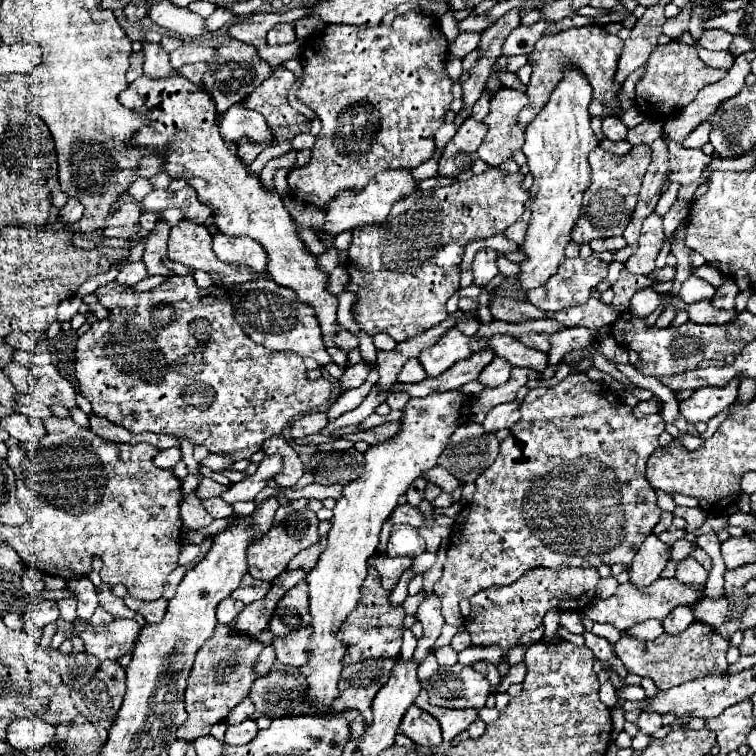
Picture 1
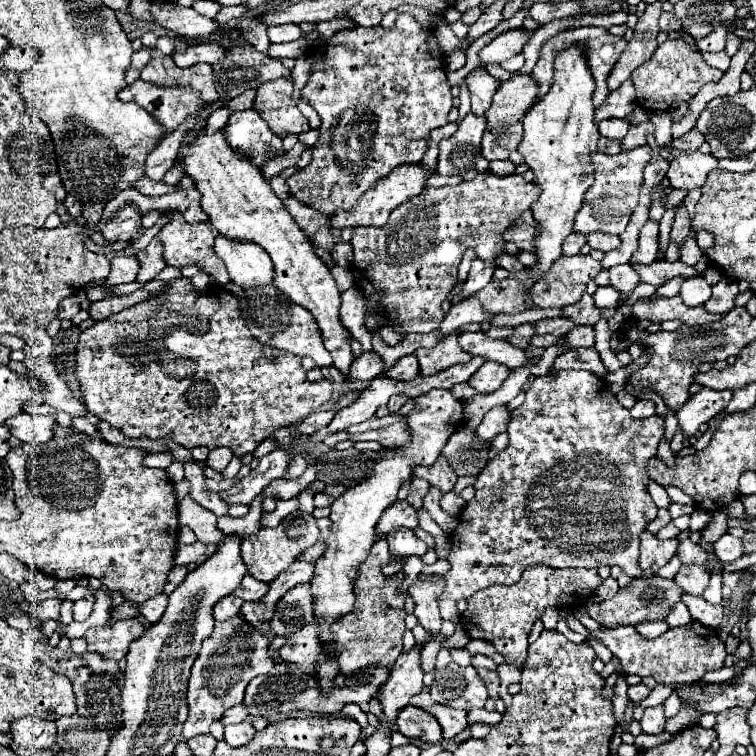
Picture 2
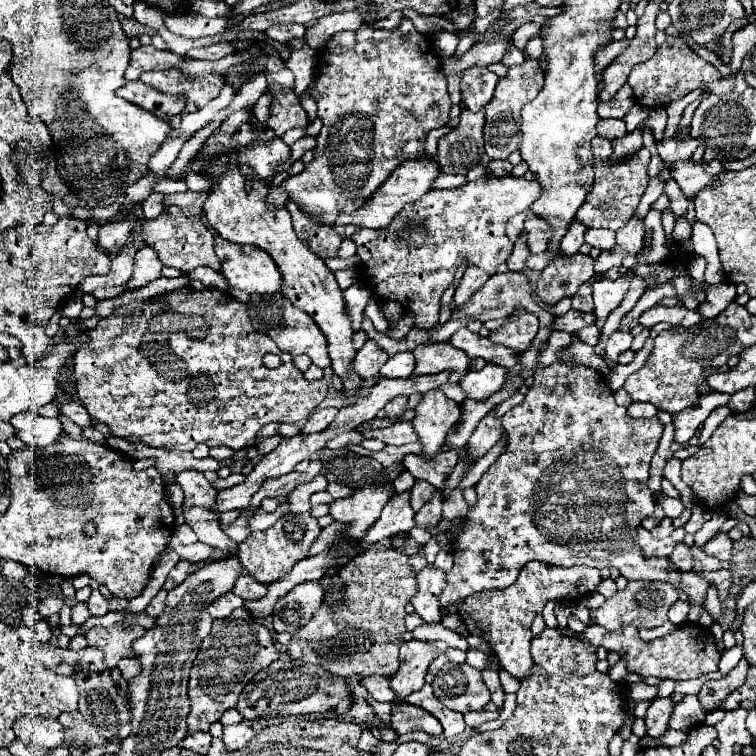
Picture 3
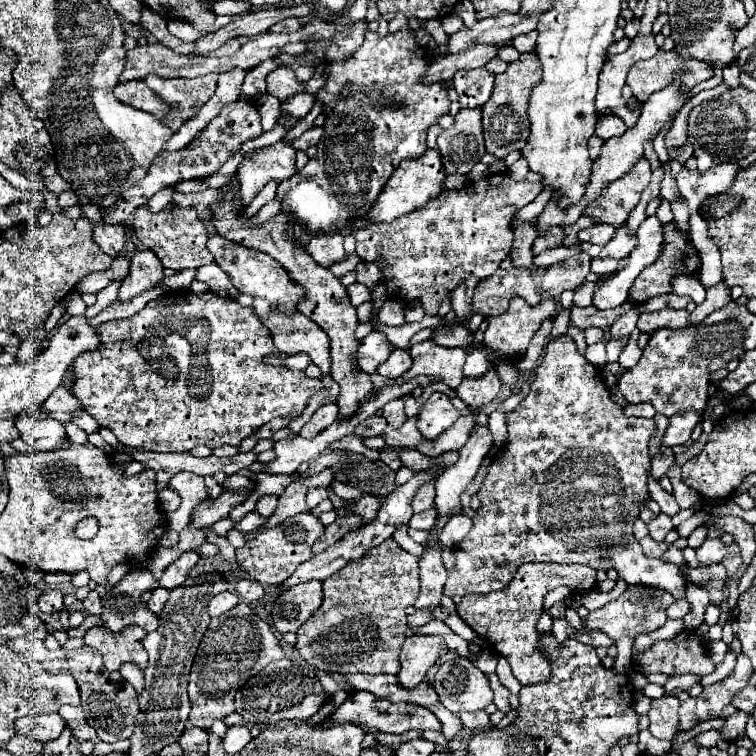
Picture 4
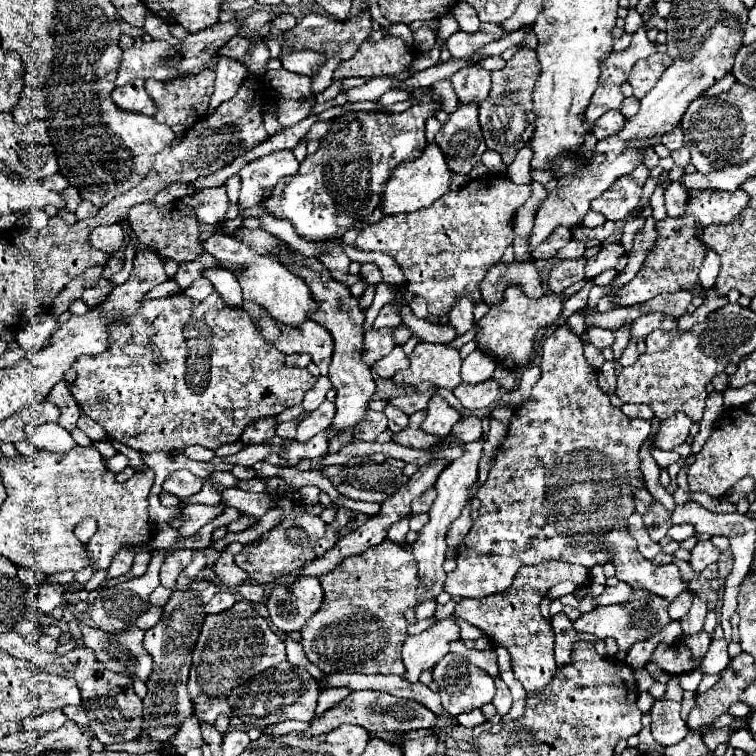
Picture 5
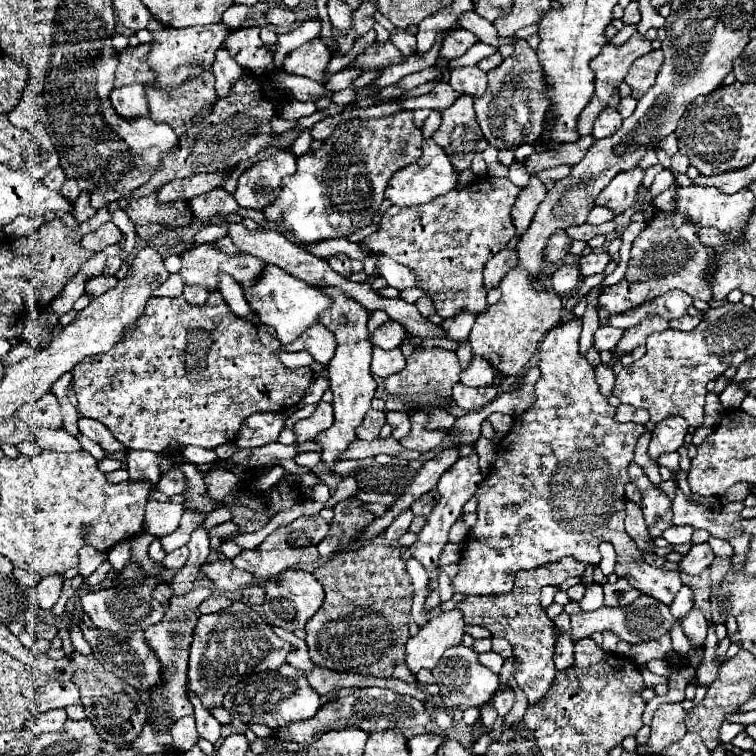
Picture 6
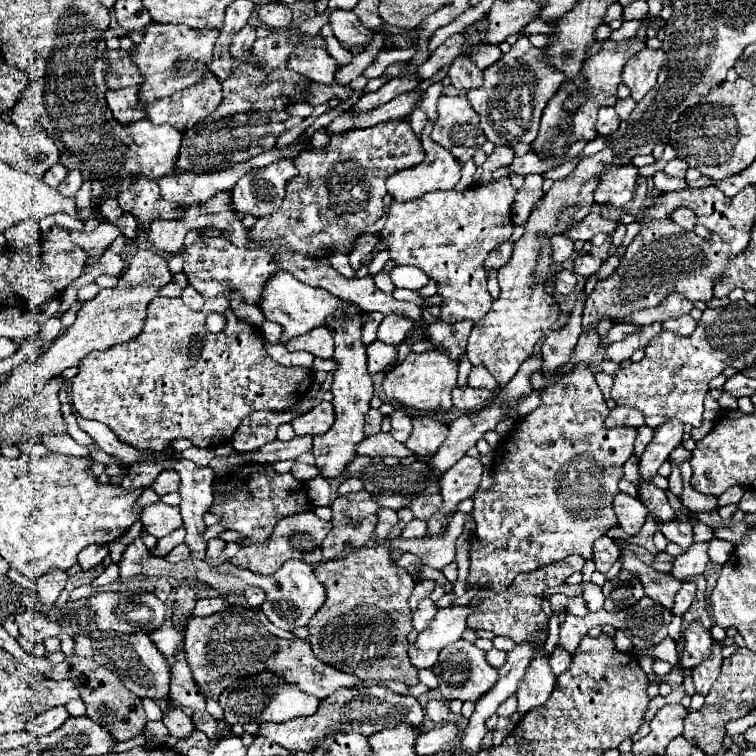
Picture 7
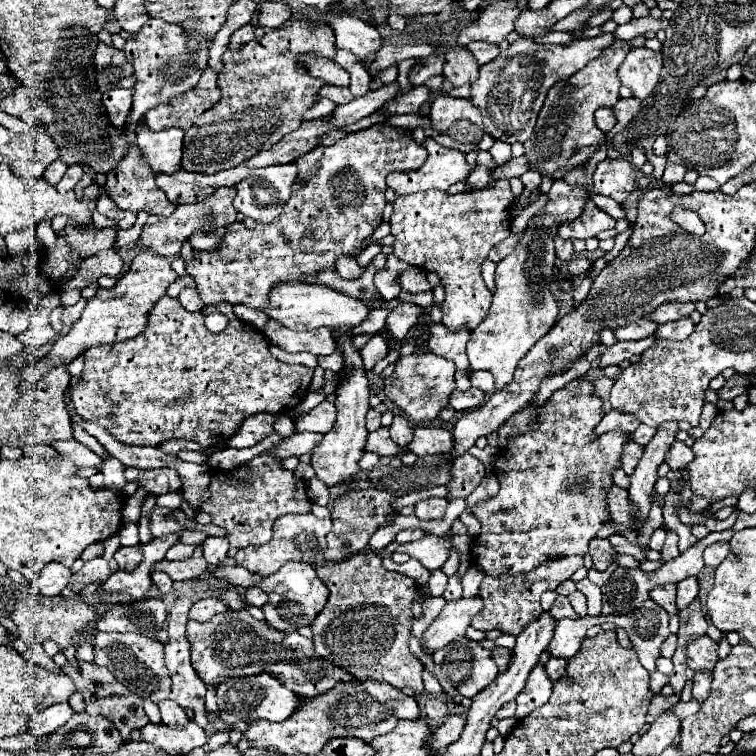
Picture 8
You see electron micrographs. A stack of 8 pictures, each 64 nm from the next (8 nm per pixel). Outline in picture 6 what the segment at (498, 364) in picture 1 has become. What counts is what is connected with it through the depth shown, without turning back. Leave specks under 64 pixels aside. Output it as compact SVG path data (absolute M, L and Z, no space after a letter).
M458 382L452 390L452 400L464 408L466 412L476 412L480 408L484 408L486 404L490 404L494 398L498 396L498 386L480 386L480 388L470 388L464 386L462 382Z

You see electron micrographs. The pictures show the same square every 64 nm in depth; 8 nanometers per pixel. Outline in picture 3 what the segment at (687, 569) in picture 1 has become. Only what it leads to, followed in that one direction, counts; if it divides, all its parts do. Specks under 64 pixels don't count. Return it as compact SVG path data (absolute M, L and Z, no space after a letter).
M690 570L690 572L680 572L680 588L690 596L692 600L692 606L690 606L690 614L688 614L688 620L690 622L698 622L698 616L700 616L700 608L704 604L704 598L706 598L706 590L708 590L708 580Z

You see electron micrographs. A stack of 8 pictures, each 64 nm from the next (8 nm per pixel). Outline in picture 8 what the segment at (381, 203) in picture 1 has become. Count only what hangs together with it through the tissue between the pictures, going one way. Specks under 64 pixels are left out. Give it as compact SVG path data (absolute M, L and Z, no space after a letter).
M426 138L424 146L428 150L428 160L418 170L394 172L388 176L388 188L392 188L398 196L424 192L430 188L448 190L452 184L466 180L470 168L462 152L444 148L432 138Z

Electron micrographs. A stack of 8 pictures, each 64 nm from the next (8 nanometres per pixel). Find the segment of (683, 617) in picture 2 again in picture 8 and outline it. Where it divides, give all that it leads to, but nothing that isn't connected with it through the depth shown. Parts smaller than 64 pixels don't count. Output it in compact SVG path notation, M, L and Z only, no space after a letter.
M686 578L678 584L678 596L676 596L676 606L678 610L684 610L690 606L690 602L698 596L698 580L696 578Z

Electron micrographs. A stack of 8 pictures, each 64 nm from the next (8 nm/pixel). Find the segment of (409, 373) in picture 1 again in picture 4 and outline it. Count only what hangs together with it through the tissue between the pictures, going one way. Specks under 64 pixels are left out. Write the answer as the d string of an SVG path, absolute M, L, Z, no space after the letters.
M392 350L390 358L378 366L378 374L382 374L384 378L398 378L402 376L404 372L408 372L408 368L412 366L412 358L410 358L410 352L408 350Z

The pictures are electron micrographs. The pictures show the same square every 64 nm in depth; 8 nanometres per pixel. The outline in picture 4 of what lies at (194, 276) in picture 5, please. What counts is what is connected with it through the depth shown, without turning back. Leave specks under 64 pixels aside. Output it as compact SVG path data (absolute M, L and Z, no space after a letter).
M180 270L174 276L160 280L160 284L156 284L156 286L158 288L168 288L168 290L184 290L184 288L190 288L190 282L194 280L194 274L196 274L196 270Z

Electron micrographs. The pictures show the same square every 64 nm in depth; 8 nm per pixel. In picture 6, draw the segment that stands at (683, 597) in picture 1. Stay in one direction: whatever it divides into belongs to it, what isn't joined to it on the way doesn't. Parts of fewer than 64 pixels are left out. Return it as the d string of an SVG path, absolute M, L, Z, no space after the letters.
M640 594L638 600L634 600L632 604L624 606L624 608L608 608L602 606L598 610L592 612L580 612L572 618L572 638L580 640L586 636L592 636L594 632L614 632L620 640L628 642L628 644L640 644L640 642L648 642L648 640L656 640L660 638L664 632L668 632L674 624L674 616L670 614L670 608L666 604L660 604L660 600L652 600L652 596L644 596Z

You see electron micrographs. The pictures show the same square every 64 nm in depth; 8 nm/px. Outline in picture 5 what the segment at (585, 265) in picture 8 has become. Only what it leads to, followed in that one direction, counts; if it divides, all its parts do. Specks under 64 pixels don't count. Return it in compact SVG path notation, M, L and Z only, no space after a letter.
M614 240L614 242L602 246L600 254L588 260L588 264L586 264L586 276L594 278L594 276L598 276L604 270L614 268L618 264L620 256L624 256L624 246L620 244L620 240Z

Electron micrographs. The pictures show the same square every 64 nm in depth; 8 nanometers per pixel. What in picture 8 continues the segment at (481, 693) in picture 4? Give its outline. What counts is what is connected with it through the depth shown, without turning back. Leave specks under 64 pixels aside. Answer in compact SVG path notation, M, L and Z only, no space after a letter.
M458 638L452 644L440 648L434 654L434 676L438 678L442 690L448 696L464 696L464 698L474 698L478 692L482 692L486 686L490 686L496 680L498 666L494 664L490 650L484 650L478 642L472 642L468 638Z

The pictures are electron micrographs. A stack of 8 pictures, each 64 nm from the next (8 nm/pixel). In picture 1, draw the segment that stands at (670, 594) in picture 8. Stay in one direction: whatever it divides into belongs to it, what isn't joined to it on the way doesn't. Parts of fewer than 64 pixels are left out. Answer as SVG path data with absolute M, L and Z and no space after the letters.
M580 372L580 374L570 374L566 380L562 380L556 386L532 388L526 394L522 408L520 408L522 420L516 422L510 428L510 436L500 442L500 454L498 454L496 462L482 476L478 476L476 494L472 498L472 502L462 508L462 512L458 514L458 518L452 526L444 574L438 582L434 582L434 592L442 602L442 614L446 618L446 624L462 626L462 614L460 614L460 602L462 600L466 600L472 594L486 590L490 586L508 586L508 584L516 582L530 568L562 570L562 568L570 568L570 566L590 568L590 566L600 566L600 564L612 566L612 564L618 564L618 562L628 564L628 566L632 564L632 558L636 556L638 546L652 533L654 526L660 520L660 512L662 512L656 504L656 492L650 488L650 484L646 480L646 462L648 462L648 456L658 448L658 436L664 432L664 420L662 420L660 414L636 418L632 414L632 408L628 404L624 404L620 396L616 396L612 392L614 390L610 390L608 386L596 384L584 372Z

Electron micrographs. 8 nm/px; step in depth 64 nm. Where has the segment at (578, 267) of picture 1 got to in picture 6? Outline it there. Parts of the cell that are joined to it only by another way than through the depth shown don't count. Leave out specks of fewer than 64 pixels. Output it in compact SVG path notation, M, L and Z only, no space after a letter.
M572 262L572 264L562 264L554 274L552 274L552 288L564 296L568 292L572 292L580 282L580 270L578 270L578 264Z

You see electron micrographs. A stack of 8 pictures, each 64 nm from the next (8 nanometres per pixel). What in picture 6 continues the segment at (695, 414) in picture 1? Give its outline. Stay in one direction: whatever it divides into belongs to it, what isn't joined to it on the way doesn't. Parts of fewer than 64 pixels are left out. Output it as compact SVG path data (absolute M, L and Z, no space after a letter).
M672 416L662 420L652 430L652 442L648 448L650 458L658 458L660 454L676 452L684 444L684 436L688 434L688 422L682 416Z

